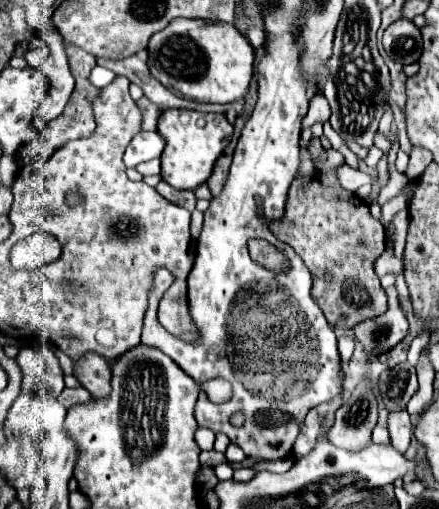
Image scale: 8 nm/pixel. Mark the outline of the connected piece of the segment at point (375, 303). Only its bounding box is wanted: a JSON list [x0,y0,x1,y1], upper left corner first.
[269,170,387,326]

